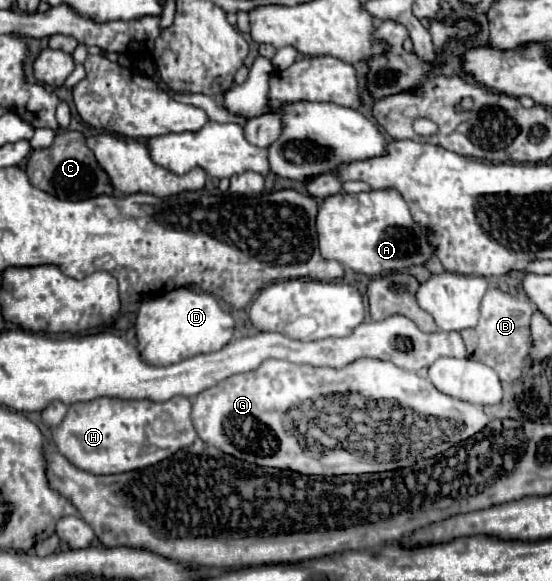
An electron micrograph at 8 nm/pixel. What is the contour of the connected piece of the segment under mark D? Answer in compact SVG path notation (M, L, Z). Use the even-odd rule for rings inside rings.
M179 287L163 297L141 303L135 323L137 349L143 361L149 365L173 365L185 357L211 353L225 347L233 337L233 325L233 317L219 307L211 293Z

